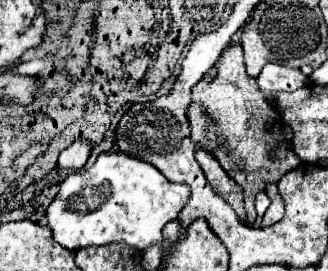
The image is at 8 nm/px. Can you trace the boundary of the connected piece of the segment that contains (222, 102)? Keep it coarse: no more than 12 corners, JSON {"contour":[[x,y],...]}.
{"contour":[[226,47],[192,91],[192,141],[242,187],[246,225],[266,183],[302,161],[268,153],[280,113]]}

